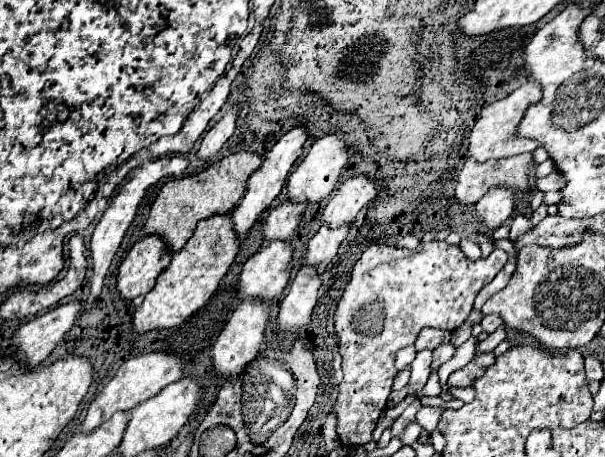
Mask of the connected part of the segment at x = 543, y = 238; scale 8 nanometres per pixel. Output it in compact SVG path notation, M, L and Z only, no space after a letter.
M561 215L555 217L545 217L539 225L535 225L531 231L519 235L515 239L515 253L519 253L521 247L527 243L537 243L537 245L549 245L549 247L561 247L579 241L581 237L581 221L579 219L565 219Z

